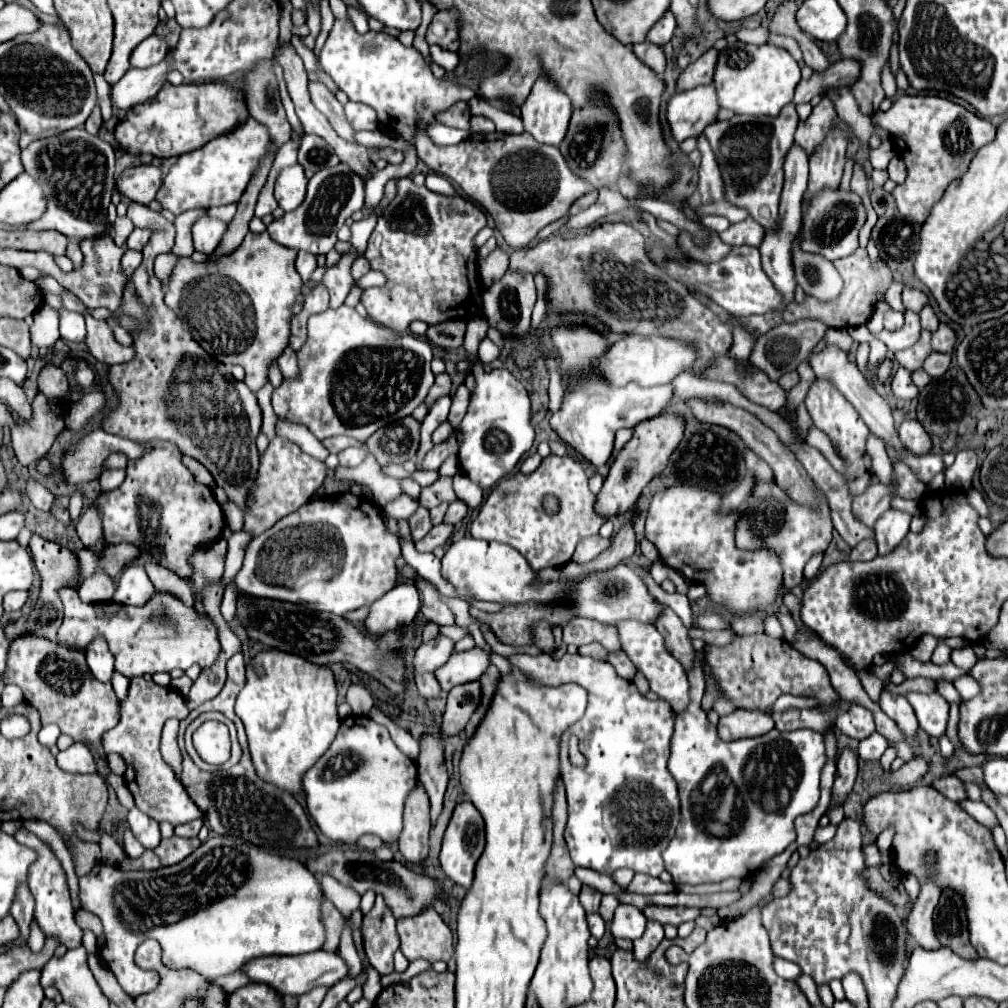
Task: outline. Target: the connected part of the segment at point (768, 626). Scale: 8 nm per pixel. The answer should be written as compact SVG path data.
M768 616L764 620L764 632L772 638L782 638L784 636L784 630L782 630L782 624L776 620L776 616Z

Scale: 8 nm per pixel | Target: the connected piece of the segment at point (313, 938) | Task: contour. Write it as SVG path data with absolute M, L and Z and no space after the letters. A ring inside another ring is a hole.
M214 836L214 838L208 838L206 842L202 842L200 850L190 854L186 860L182 860L182 862L178 862L174 866L152 870L152 872L124 872L118 866L106 864L106 862L98 862L92 868L90 874L80 878L80 894L78 894L78 898L80 898L80 902L86 902L86 908L92 914L96 914L102 920L102 924L106 924L106 938L110 936L110 950L116 952L116 954L112 954L112 972L114 972L118 984L122 986L122 990L126 994L130 994L132 998L138 998L140 994L152 992L160 984L160 974L142 970L142 968L138 968L134 964L134 952L136 952L136 948L146 938L154 938L154 940L160 942L160 946L164 950L164 964L168 968L174 968L174 970L176 968L190 968L190 970L196 970L198 974L204 974L204 978L216 978L220 974L232 974L242 964L246 964L248 960L260 958L260 956L270 956L270 954L306 954L306 952L312 952L312 950L320 950L322 942L324 942L324 926L320 922L320 904L322 904L324 896L322 896L322 888L320 888L318 878L297 859L281 856L265 848L252 846L252 844L246 844L240 838L232 838L232 836ZM114 888L126 888L126 924L122 922L120 912L116 908Z

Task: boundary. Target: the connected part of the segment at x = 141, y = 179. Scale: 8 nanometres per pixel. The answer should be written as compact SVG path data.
M152 164L128 168L116 180L116 190L138 204L152 202L160 186L162 186L162 172Z

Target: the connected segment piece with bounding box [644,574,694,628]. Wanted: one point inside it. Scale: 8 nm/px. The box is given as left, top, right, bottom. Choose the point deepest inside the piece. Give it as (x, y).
(679, 603)

